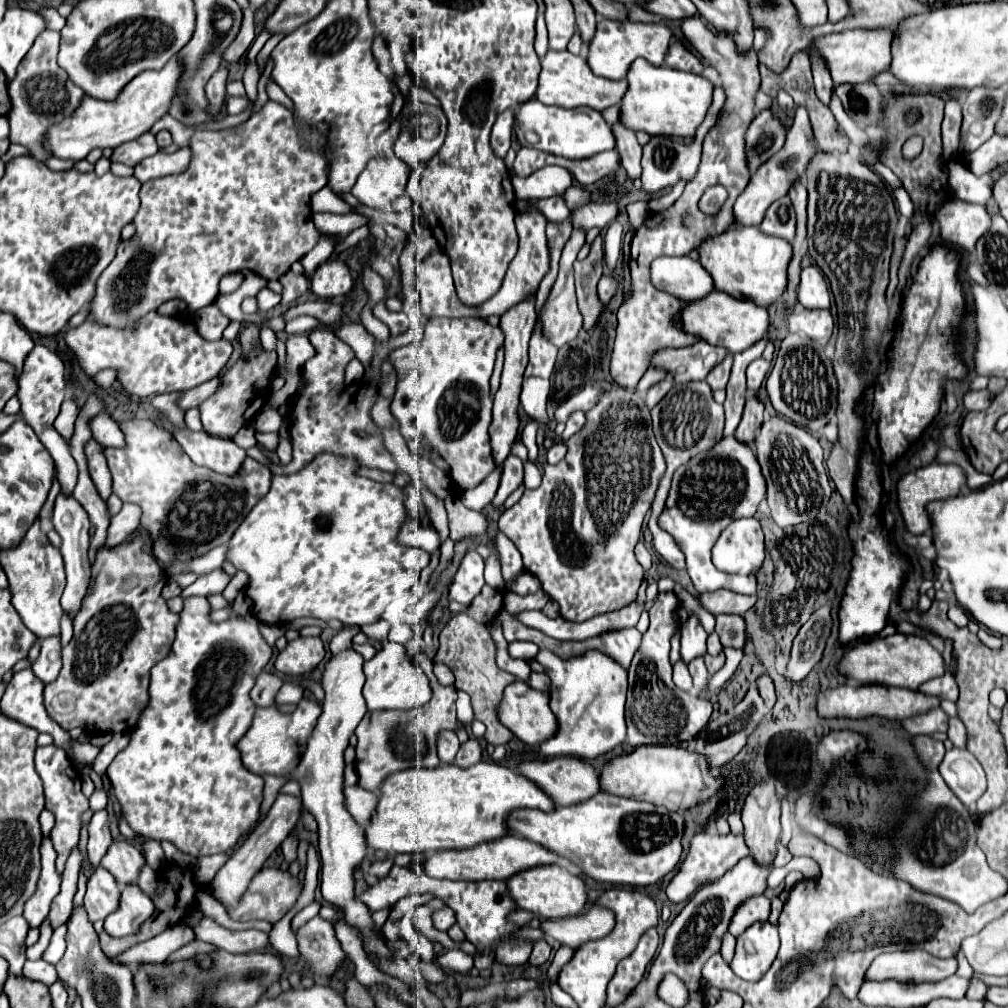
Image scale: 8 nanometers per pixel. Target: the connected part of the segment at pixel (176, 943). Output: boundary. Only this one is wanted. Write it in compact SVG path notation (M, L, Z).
M179 923L179 925L165 929L157 937L143 941L143 943L137 943L137 945L129 947L125 953L110 959L117 963L123 963L123 965L129 965L129 967L137 965L139 959L151 959L151 963L163 963L173 951L191 943L193 939L195 939L193 931Z

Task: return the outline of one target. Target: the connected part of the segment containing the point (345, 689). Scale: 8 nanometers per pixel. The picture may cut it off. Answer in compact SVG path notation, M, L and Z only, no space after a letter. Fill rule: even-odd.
M343 651L341 655L337 655L333 661L329 661L325 665L325 673L323 673L323 689L325 689L325 701L323 701L323 713L319 717L319 723L307 743L307 751L299 763L299 767L293 771L291 777L295 777L301 783L301 795L303 795L303 807L315 817L317 825L319 825L319 855L321 855L321 891L323 891L323 899L329 901L331 905L335 905L341 913L343 919L351 925L357 927L361 937L363 937L363 949L369 955L371 961L381 961L381 959L393 959L393 949L389 947L387 939L381 935L381 929L375 927L373 919L371 919L371 911L369 907L365 907L365 903L359 901L359 897L355 895L355 881L353 881L353 871L355 867L365 859L367 855L367 839L363 829L357 825L357 821L353 819L353 815L347 811L345 805L345 763L343 763L343 753L349 747L349 739L355 733L357 725L361 723L361 719L367 713L365 707L365 699L363 699L363 683L365 683L365 675L363 675L363 663L365 659L357 653L357 651Z

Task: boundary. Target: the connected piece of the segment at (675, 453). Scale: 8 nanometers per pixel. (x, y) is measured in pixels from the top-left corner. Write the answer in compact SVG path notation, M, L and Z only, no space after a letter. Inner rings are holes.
M693 381L693 383L685 383L685 385L675 385L651 409L651 417L653 417L655 439L661 447L665 463L667 463L667 471L665 471L663 479L659 481L659 489L657 489L653 509L651 509L653 513L651 513L651 519L649 519L649 529L653 533L653 547L669 565L673 565L675 569L685 569L685 553L679 549L679 545L675 543L675 539L669 533L659 529L657 517L665 507L665 499L667 499L667 493L669 493L669 483L671 483L671 477L673 477L675 469L681 463L687 463L693 455L713 447L723 437L723 405L719 405L713 399L711 387L705 381Z

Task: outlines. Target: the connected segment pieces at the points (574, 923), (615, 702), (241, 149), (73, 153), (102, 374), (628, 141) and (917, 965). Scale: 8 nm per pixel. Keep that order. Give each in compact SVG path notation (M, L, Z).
M589 907L585 915L579 917L567 917L561 921L545 921L541 923L543 931L557 939L559 943L571 945L577 949L577 945L593 939L601 939L615 927L615 913L607 907Z
M547 649L539 651L537 659L551 679L551 709L557 715L559 731L553 739L541 743L541 757L573 755L595 759L621 745L626 739L625 705L627 669L603 651L585 651L583 655L563 659Z
M267 101L257 113L253 113L245 123L233 127L233 129L225 129L225 131L199 131L193 135L191 139L191 151L193 151L193 159L187 167L187 171L179 173L179 175L167 175L167 177L159 177L159 179L151 179L147 183L143 183L141 187L141 207L137 217L133 219L137 233L119 243L117 255L115 259L109 263L109 267L101 273L101 279L97 279L97 287L95 287L95 297L89 303L89 321L97 323L97 325L107 325L107 327L115 327L115 329L131 329L137 327L141 317L145 317L149 311L157 309L161 303L169 301L169 299L181 299L187 303L187 307L191 311L197 311L209 303L213 303L219 295L219 279L227 273L237 273L243 269L249 269L253 273L257 273L259 277L267 279L267 281L279 281L289 267L303 259L323 237L321 231L317 231L313 219L311 219L311 205L309 199L313 193L317 193L321 187L325 187L327 179L329 179L329 157L325 157L325 153L317 153L311 147L305 147L305 143L299 139L299 133L295 129L293 123L293 115L289 113L289 109Z
M175 55L163 69L139 73L113 101L85 97L81 101L81 107L69 119L63 119L57 127L49 129L47 147L55 157L79 161L85 159L89 151L95 147L101 149L117 147L131 139L137 139L137 135L147 133L153 127L153 123L169 115L183 73L185 73L185 65L181 63L181 57Z
M103 369L103 371L99 371L97 375L95 375L95 381L97 381L97 385L99 387L111 387L113 383L115 383L115 379L117 379L117 371L115 369Z
M621 121L613 123L613 133L617 137L617 149L621 153L623 159L623 169L627 171L627 175L631 179L639 179L641 177L641 145L637 143L637 137L631 129L627 129Z
M899 951L879 955L871 963L867 979L937 983L955 973L957 973L957 959L937 959L925 951Z

